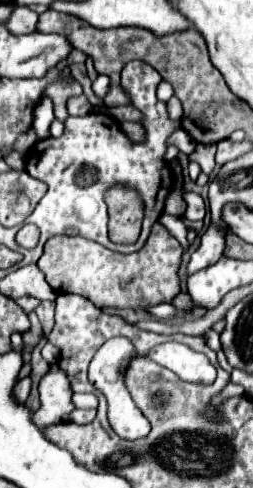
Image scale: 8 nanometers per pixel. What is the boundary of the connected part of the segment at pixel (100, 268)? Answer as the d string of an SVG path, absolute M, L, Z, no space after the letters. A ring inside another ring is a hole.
M155 222L149 240L135 254L113 252L81 236L53 236L45 244L45 252L37 266L57 294L79 294L91 300L97 308L143 308L159 302L173 302L173 298L181 292L177 276L181 254L183 248L177 238L173 238L161 222Z

